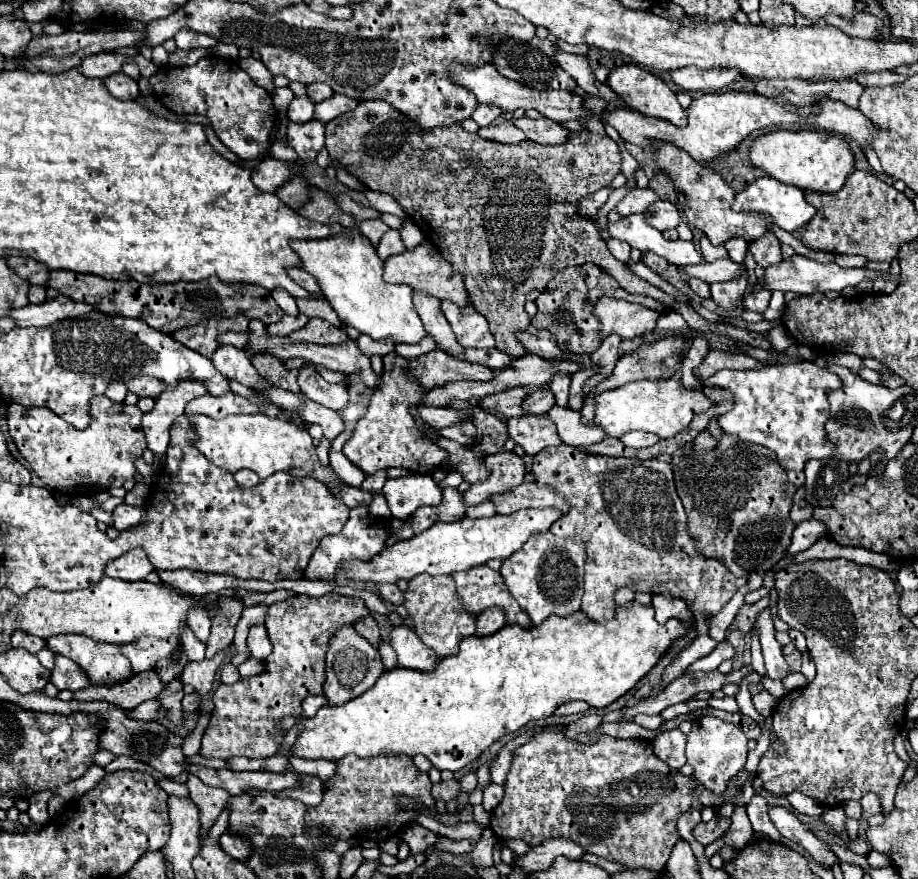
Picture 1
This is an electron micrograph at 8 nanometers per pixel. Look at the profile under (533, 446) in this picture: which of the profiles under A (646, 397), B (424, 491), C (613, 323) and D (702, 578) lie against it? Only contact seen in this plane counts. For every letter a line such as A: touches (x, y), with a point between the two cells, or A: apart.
A: apart
B: apart
C: apart
D: touches (546, 447)

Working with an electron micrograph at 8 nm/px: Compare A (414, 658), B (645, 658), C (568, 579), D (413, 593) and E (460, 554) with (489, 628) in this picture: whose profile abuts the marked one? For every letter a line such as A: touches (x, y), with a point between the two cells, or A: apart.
A: apart
B: touches (491, 634)
C: apart
D: touches (475, 626)
E: apart

